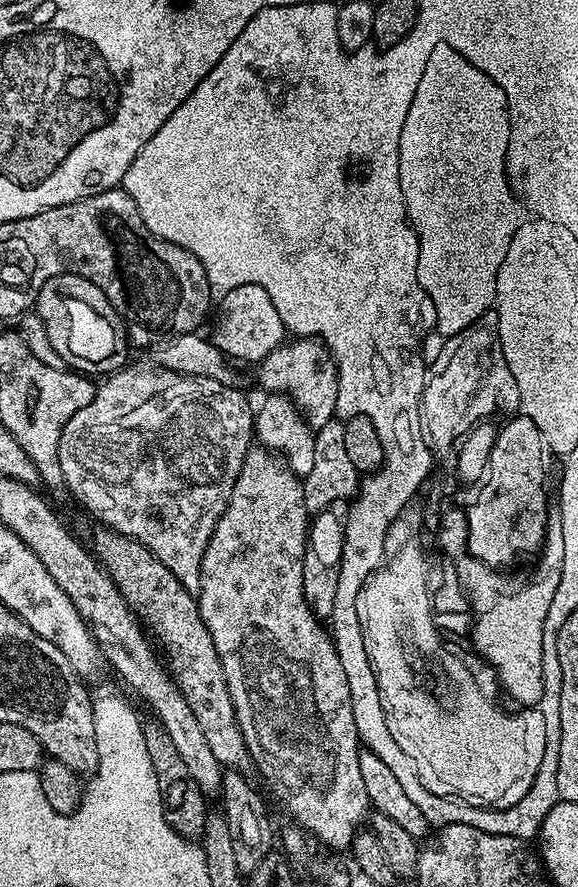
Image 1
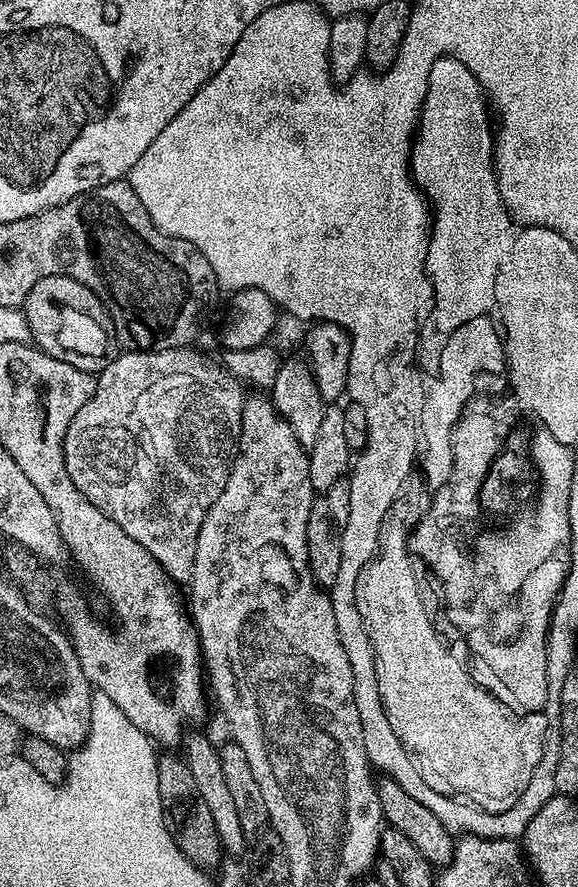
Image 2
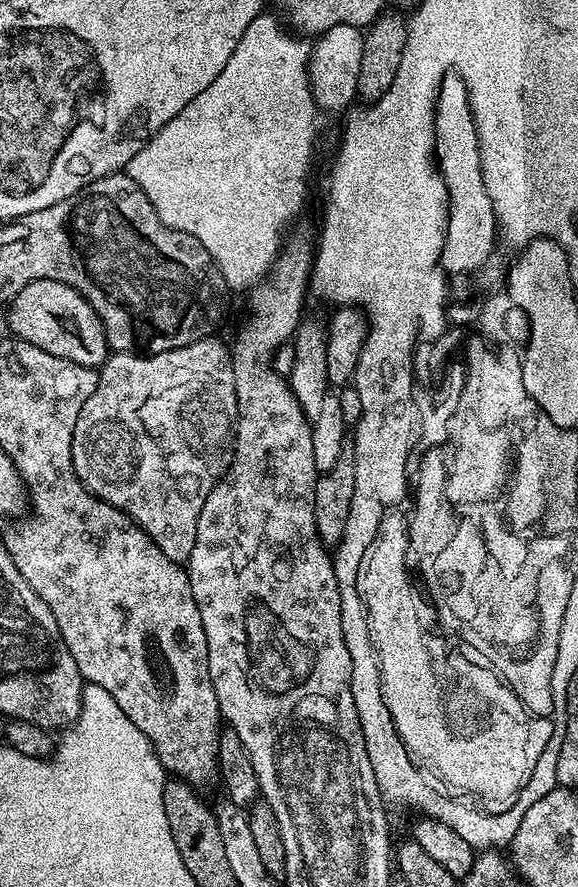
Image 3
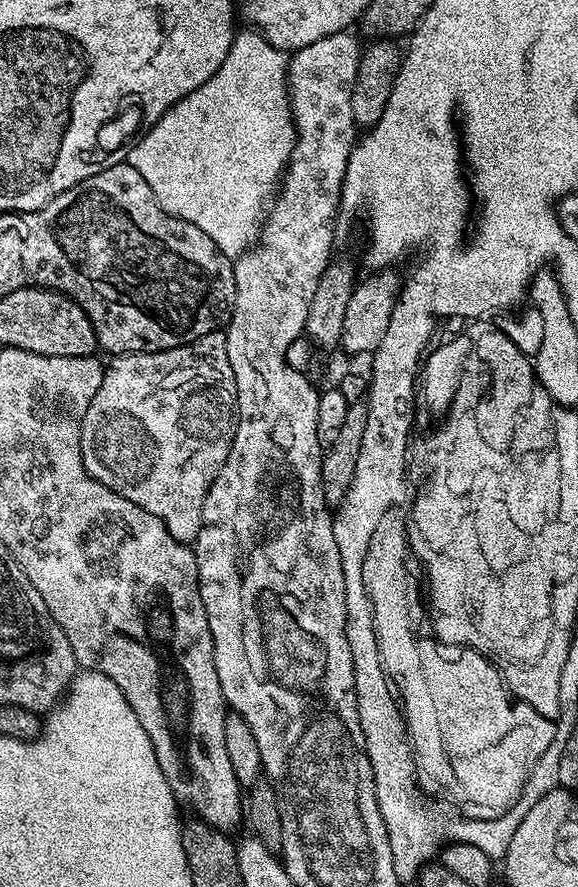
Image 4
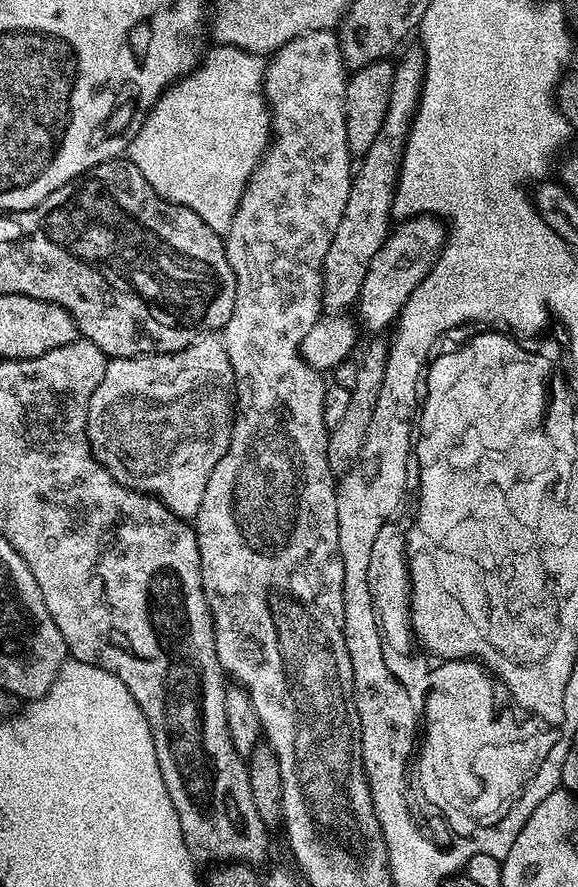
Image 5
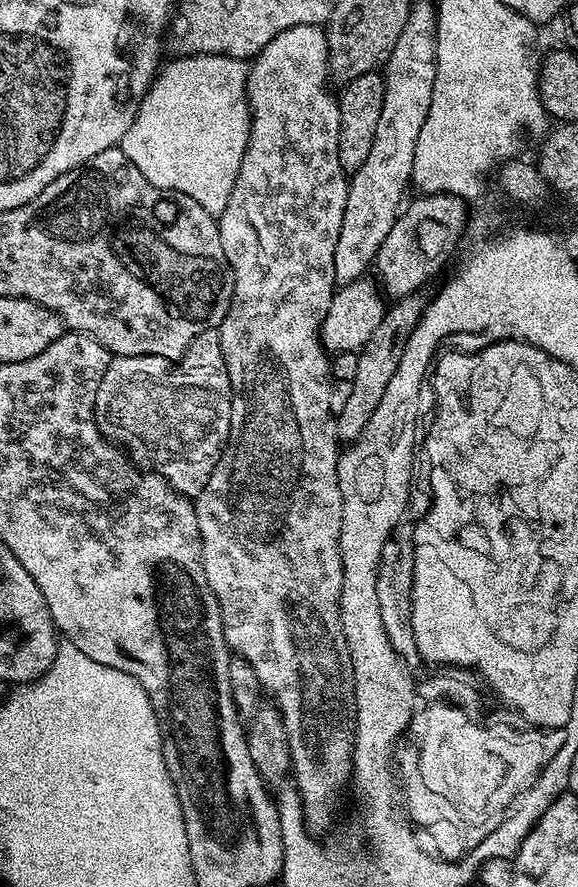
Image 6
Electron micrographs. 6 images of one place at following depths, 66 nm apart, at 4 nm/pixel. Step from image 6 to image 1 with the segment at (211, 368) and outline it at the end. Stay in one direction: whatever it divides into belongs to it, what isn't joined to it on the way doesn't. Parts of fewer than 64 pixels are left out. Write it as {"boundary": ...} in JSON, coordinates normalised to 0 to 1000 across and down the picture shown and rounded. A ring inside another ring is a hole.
{"boundary":[[[216,413],[189,423],[185,427],[168,436],[163,449],[135,462],[114,476],[114,480],[104,490],[100,498],[100,521],[107,525],[107,539],[111,550],[125,554],[138,563],[145,573],[154,573],[173,585],[175,592],[185,593],[196,600],[209,600],[215,604],[225,604],[246,616],[253,616],[315,656],[322,666],[339,670],[346,665],[346,644],[349,643],[349,625],[363,609],[363,602],[377,589],[377,584],[391,575],[398,557],[405,552],[405,543],[419,530],[419,521],[426,516],[429,506],[439,501],[439,460],[429,457],[429,451],[400,432],[388,432],[370,426],[346,424],[320,424],[315,421],[263,415],[227,415]]]}

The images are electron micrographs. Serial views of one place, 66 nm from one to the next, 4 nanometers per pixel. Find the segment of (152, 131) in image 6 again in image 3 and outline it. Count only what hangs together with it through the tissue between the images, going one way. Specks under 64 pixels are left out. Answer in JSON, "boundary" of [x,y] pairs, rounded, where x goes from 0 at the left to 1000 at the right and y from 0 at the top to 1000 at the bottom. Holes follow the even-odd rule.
{"boundary":[[[464,17],[443,18],[439,25],[426,29],[426,38],[419,38],[412,52],[405,52],[405,61],[398,61],[391,79],[384,79],[384,83],[377,83],[377,88],[370,88],[370,92],[363,92],[363,97],[356,97],[356,101],[349,101],[349,106],[343,106],[343,110],[336,110],[329,120],[294,133],[294,138],[287,138],[287,142],[280,142],[280,147],[273,147],[273,151],[249,162],[246,169],[232,174],[232,178],[225,178],[218,191],[218,197],[239,205],[253,223],[260,223],[260,232],[266,232],[277,249],[287,255],[343,268],[343,273],[356,277],[363,291],[370,291],[377,304],[384,304],[384,313],[401,327],[434,326],[471,306],[471,300],[488,283],[484,262],[495,260],[498,251],[524,237],[526,224],[533,221],[533,193],[540,189],[540,175],[547,171],[547,143],[554,140],[555,127],[547,121],[547,112],[540,108],[540,97],[533,94],[533,65],[540,62],[542,51],[503,41],[474,19]]]}

